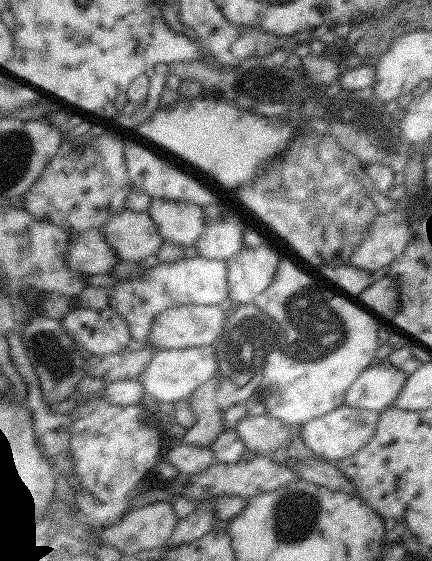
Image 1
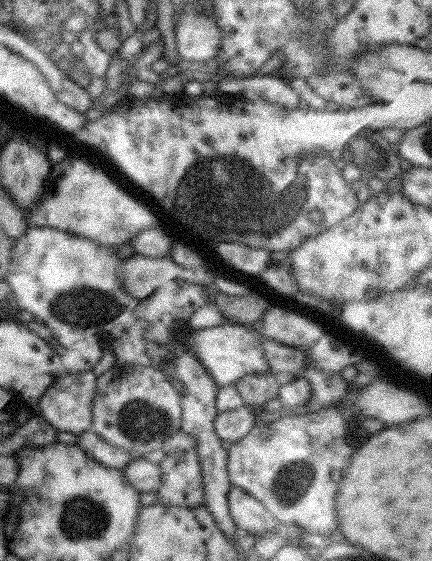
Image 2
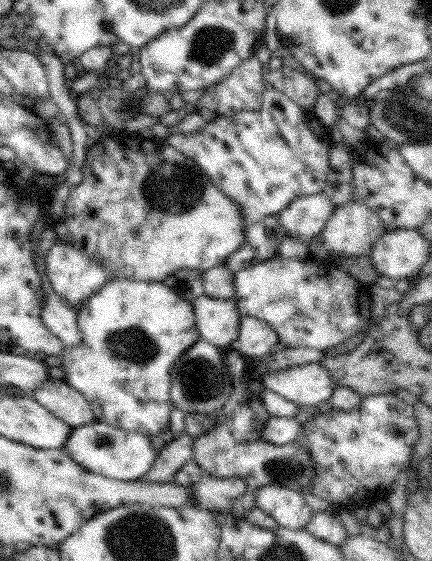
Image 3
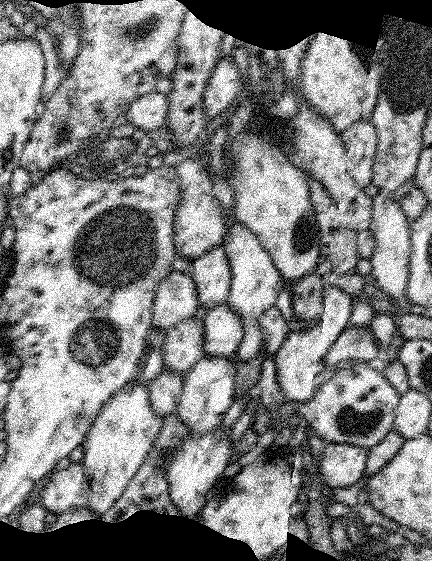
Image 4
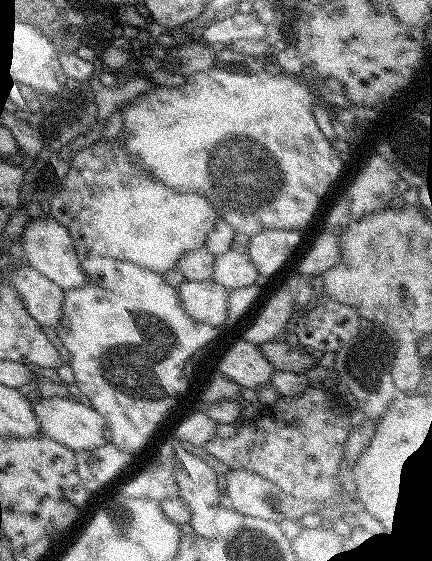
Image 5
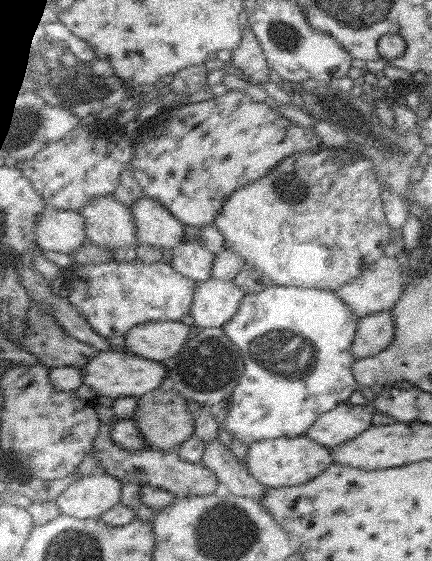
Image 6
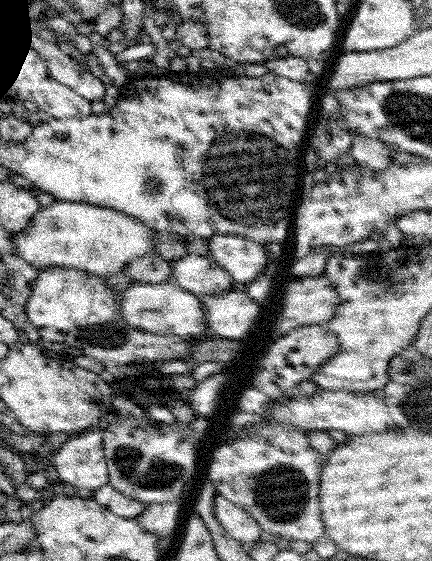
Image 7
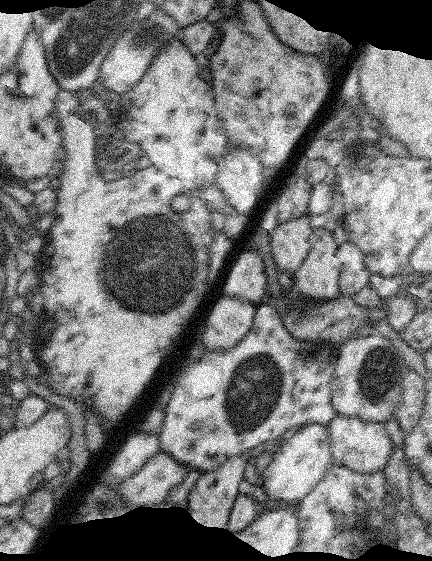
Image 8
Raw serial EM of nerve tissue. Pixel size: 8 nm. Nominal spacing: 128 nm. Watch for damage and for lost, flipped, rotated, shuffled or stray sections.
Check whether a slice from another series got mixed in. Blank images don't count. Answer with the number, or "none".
none

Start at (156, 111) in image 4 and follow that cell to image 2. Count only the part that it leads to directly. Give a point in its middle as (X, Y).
(423, 186)

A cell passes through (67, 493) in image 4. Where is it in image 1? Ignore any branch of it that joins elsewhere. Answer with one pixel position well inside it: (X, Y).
(389, 238)

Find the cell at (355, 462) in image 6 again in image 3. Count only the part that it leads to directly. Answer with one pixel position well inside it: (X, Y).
(23, 420)

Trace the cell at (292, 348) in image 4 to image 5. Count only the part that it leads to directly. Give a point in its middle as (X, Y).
(242, 361)

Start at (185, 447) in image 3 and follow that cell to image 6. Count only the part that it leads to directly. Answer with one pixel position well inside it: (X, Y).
(228, 470)

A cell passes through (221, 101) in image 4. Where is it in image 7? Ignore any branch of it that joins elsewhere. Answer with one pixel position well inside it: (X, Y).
(424, 224)

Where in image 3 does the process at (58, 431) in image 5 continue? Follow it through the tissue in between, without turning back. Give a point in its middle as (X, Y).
(59, 399)

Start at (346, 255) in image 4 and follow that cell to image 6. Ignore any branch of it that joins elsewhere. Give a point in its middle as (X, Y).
(162, 418)

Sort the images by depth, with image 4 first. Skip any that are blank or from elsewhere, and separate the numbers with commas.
4, 7, 2, 8, 5, 1, 6, 3

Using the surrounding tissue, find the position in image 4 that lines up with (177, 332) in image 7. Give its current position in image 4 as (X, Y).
(234, 373)

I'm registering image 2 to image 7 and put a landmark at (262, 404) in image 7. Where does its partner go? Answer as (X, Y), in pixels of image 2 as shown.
(299, 399)

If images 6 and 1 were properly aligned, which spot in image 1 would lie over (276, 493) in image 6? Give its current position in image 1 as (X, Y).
(330, 464)

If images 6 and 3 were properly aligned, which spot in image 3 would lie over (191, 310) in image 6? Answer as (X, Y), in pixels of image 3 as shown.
(229, 332)

